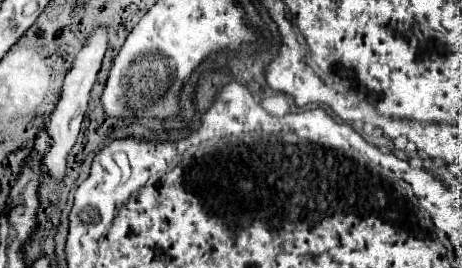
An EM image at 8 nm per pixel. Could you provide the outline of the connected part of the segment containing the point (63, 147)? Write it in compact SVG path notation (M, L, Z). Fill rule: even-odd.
M102 25L88 35L84 47L78 51L78 55L72 61L70 71L64 77L60 101L54 107L54 111L50 115L50 123L48 123L48 131L50 131L50 137L52 137L52 147L46 153L46 161L44 161L46 171L54 181L62 181L64 175L66 175L66 155L70 153L72 145L76 143L76 137L78 137L78 131L80 131L80 125L82 125L82 117L86 113L86 103L88 103L88 97L90 97L90 89L92 89L92 85L96 81L96 75L100 71L102 57L106 53L106 45L108 45L108 29L106 29L106 25Z

